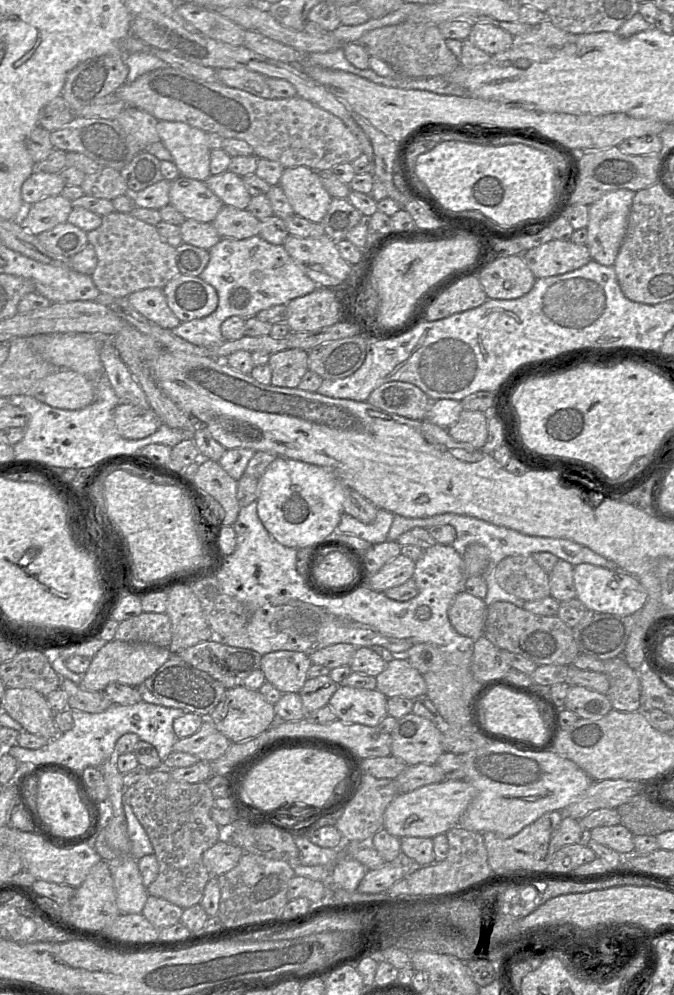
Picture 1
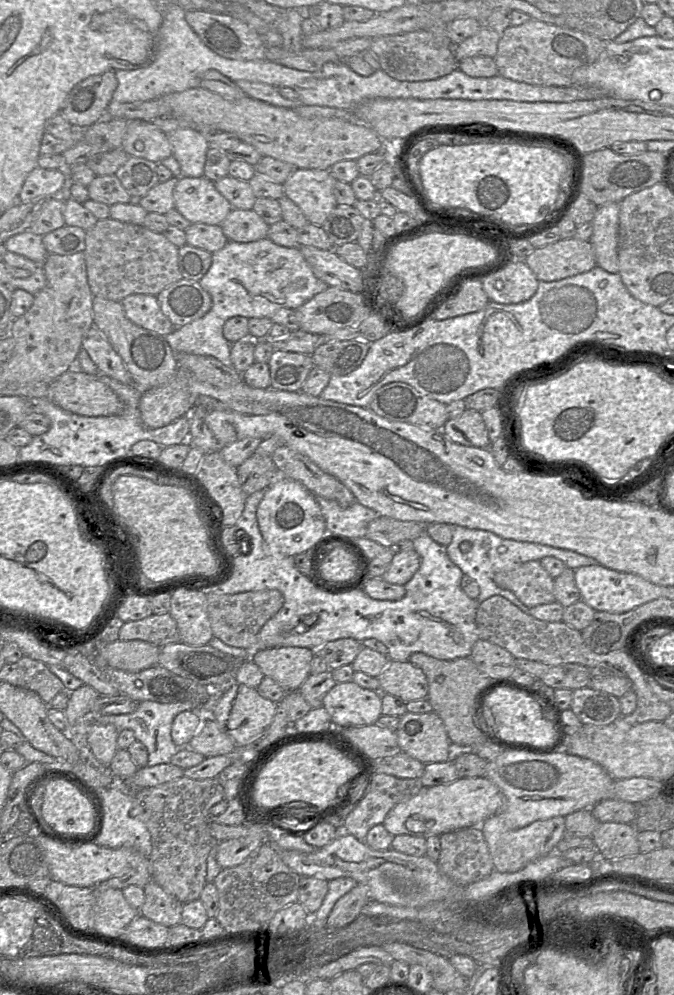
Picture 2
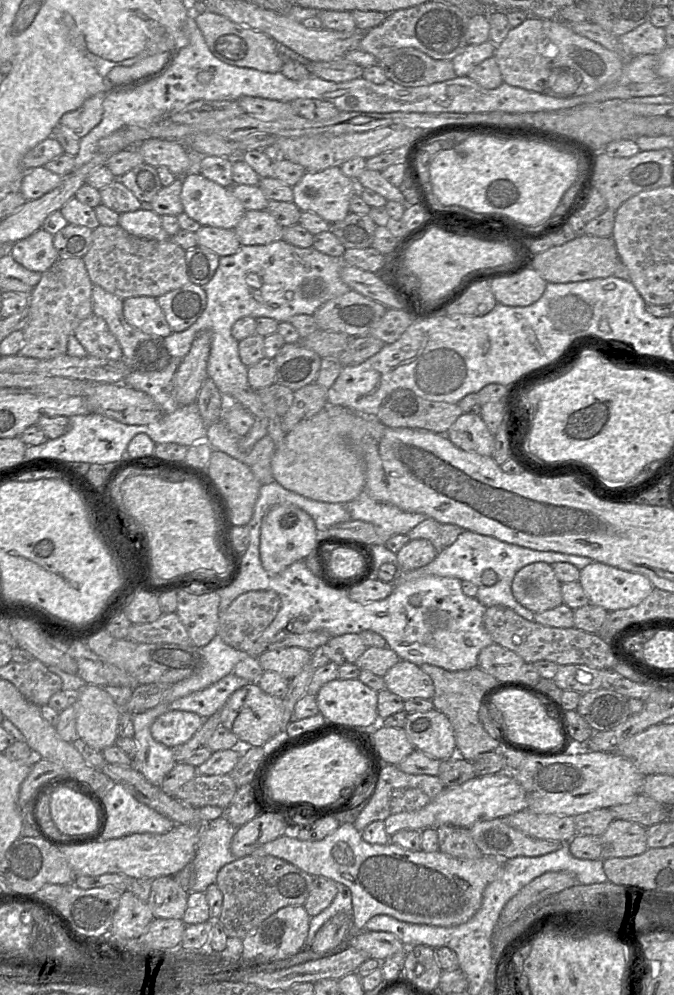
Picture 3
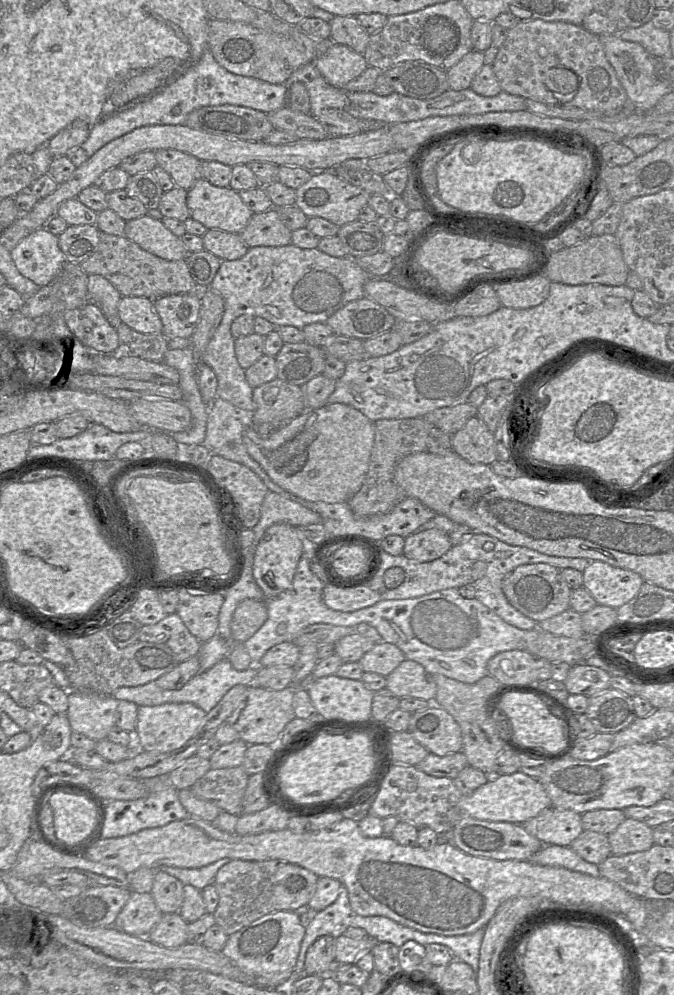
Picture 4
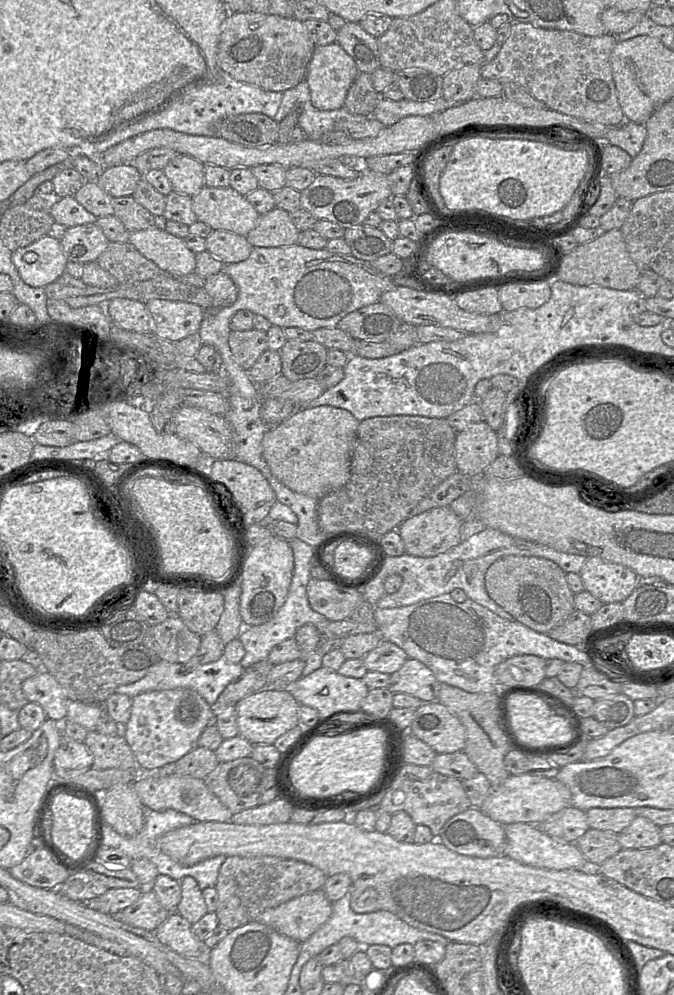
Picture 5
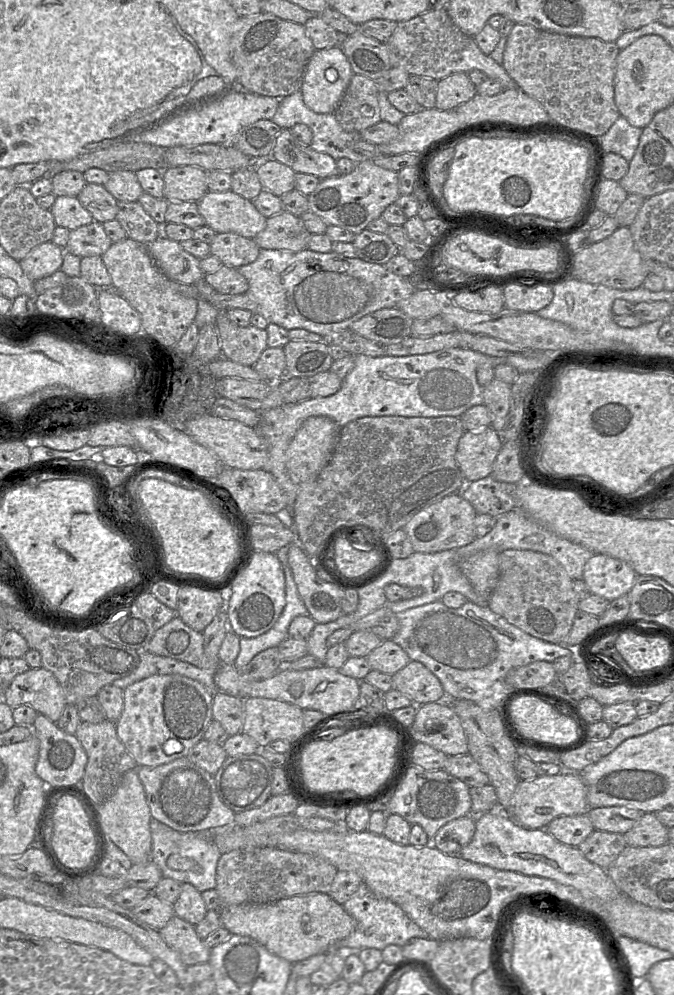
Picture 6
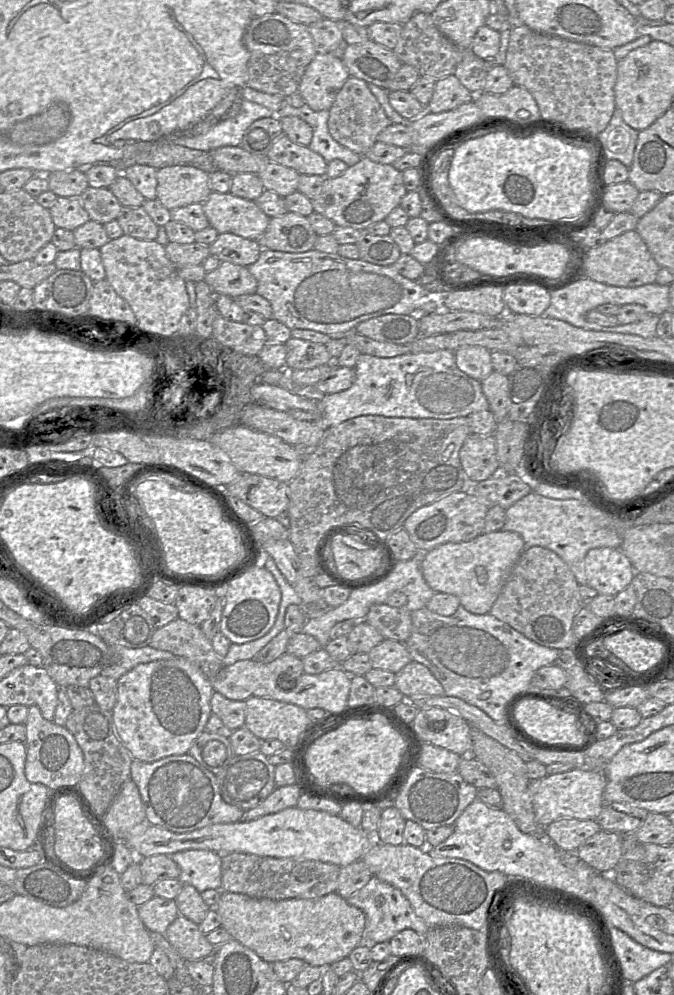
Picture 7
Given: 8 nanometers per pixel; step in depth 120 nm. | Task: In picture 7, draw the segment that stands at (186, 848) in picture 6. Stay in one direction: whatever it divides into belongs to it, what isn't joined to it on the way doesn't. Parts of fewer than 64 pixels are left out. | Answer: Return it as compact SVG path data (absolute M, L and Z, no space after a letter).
M185 850L169 856L179 867L178 880L193 886L199 893L208 889L221 890L221 855L208 850Z

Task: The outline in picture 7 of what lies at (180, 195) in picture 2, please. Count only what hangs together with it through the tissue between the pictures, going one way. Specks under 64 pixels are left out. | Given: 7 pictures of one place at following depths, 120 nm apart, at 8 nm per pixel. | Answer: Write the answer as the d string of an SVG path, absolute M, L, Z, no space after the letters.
M212 191L203 202L203 209L210 226L218 234L230 233L258 240L270 221L255 201L231 193Z

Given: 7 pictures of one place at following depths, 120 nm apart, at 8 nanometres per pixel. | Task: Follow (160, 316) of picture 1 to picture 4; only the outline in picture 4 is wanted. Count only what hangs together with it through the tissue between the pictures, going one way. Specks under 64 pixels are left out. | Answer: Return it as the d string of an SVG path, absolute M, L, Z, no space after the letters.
M122 296L118 316L122 323L139 333L162 334L163 325L152 299Z

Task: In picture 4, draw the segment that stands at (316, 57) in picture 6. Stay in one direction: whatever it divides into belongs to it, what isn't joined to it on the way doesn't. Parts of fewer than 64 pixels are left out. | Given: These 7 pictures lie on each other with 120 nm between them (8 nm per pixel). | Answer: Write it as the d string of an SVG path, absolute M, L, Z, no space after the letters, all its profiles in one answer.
M333 43L318 56L314 64L330 85L340 89L360 76L369 66L363 54L337 43Z

